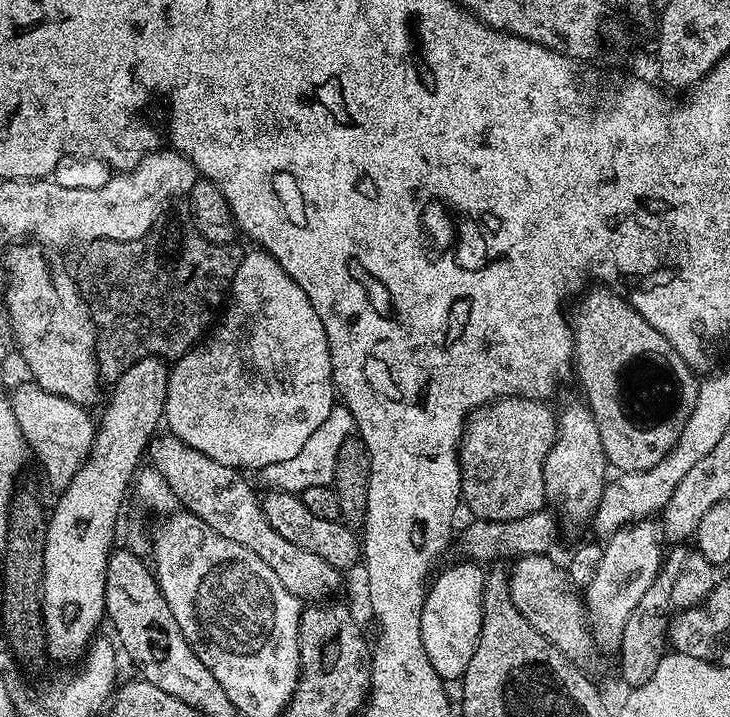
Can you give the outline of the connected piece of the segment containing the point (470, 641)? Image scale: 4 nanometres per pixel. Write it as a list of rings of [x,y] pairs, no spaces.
[[[461,560],[439,572],[429,585],[424,598],[422,621],[422,646],[430,664],[441,681],[463,679],[466,666],[470,664],[478,638],[481,636],[482,606],[484,605],[485,569],[479,563]]]

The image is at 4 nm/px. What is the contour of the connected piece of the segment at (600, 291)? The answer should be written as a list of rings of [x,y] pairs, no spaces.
[[[608,286],[593,288],[596,288],[593,292],[585,291],[579,297],[580,305],[577,306],[576,313],[571,313],[570,316],[574,372],[576,368],[577,378],[584,383],[583,399],[598,426],[605,461],[611,467],[613,464],[617,473],[645,472],[658,466],[665,453],[678,444],[683,427],[694,410],[697,373],[688,367],[678,350],[674,350],[674,346],[670,346],[670,342],[666,342],[666,338],[658,334],[654,326],[650,326],[650,322],[646,322],[629,306],[623,295],[617,294]]]

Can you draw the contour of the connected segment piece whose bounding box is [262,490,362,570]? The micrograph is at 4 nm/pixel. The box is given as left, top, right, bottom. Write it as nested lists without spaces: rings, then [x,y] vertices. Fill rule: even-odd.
[[[275,490],[265,491],[262,496],[266,522],[282,538],[294,542],[294,546],[302,546],[302,550],[310,550],[310,554],[318,554],[322,562],[330,562],[330,566],[347,570],[361,563],[362,540],[353,529],[340,520],[327,520],[326,518],[314,518],[311,510],[300,501],[299,495],[291,492],[277,492]],[[266,493],[266,494],[265,494]]]

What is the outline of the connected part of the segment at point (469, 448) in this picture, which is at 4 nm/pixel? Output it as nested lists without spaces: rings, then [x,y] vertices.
[[[501,398],[491,401],[482,408],[477,408],[468,418],[468,423],[464,426],[464,435],[461,436],[458,445],[458,455],[460,458],[460,495],[463,507],[469,508],[471,514],[477,520],[493,520],[494,522],[510,522],[518,518],[526,518],[526,514],[534,514],[545,507],[544,499],[544,479],[542,470],[544,469],[544,459],[546,454],[552,449],[552,444],[556,441],[556,419],[554,412],[548,409],[547,403],[539,400],[521,400],[519,398]]]

